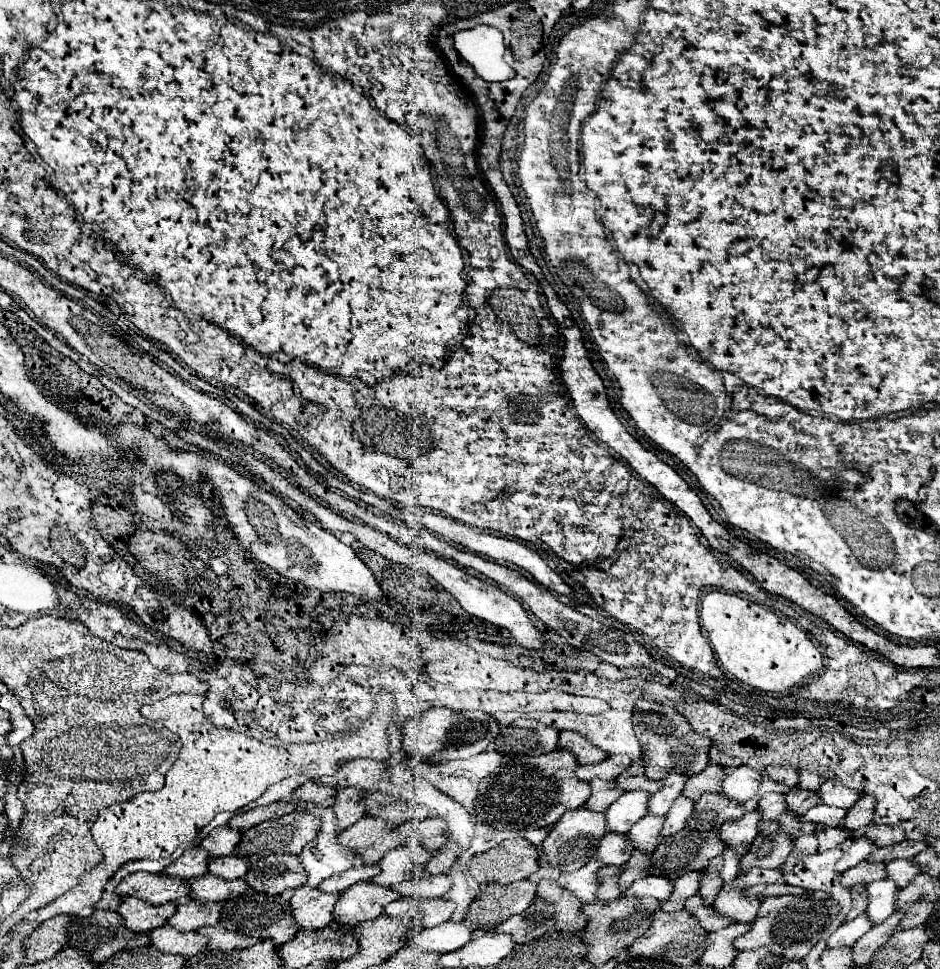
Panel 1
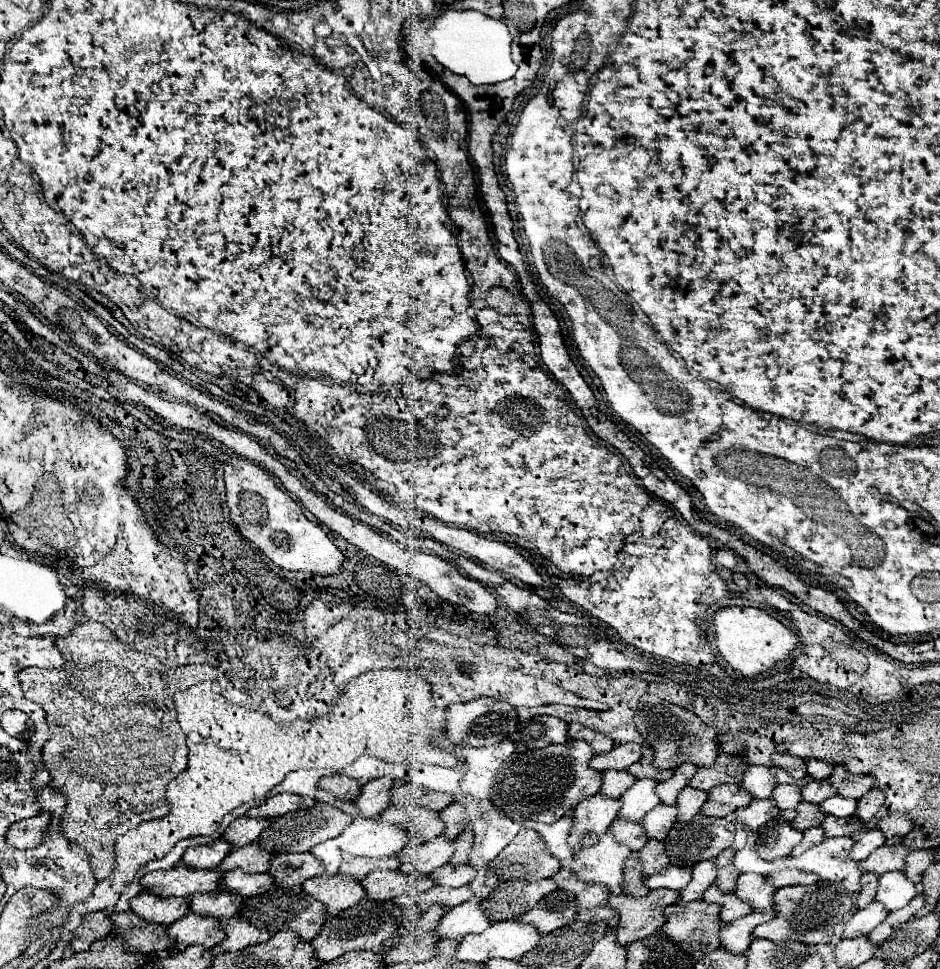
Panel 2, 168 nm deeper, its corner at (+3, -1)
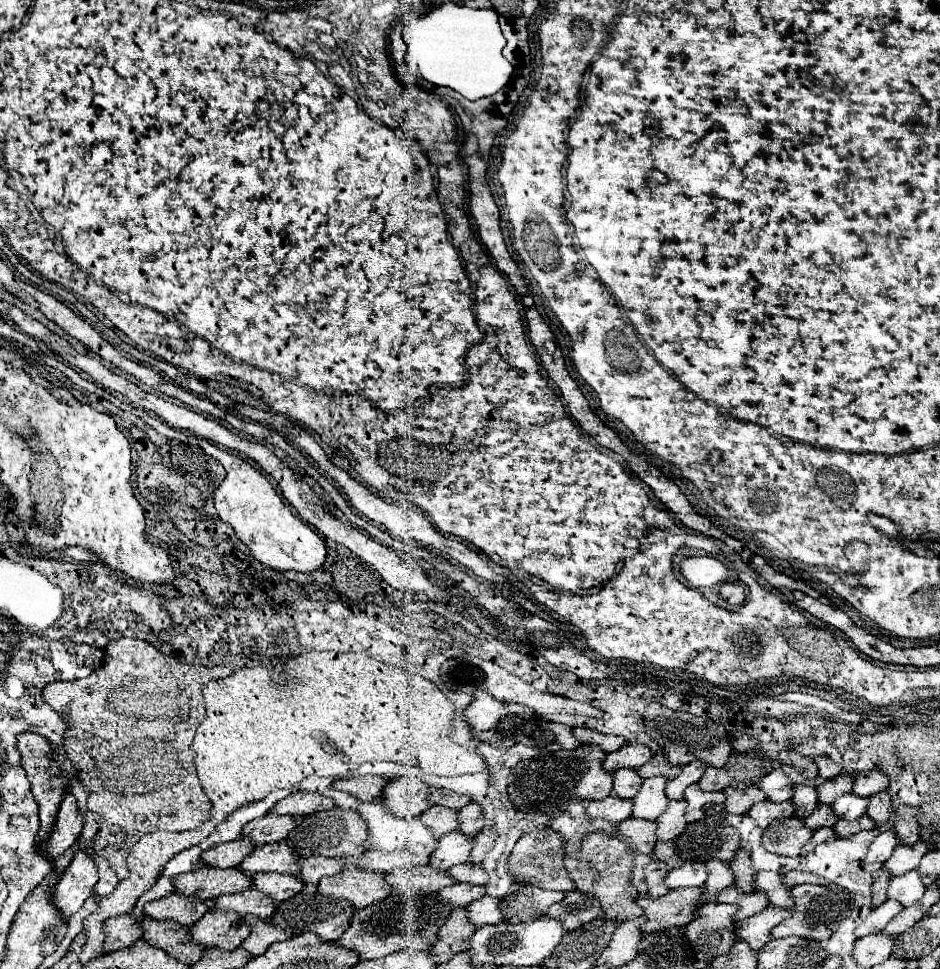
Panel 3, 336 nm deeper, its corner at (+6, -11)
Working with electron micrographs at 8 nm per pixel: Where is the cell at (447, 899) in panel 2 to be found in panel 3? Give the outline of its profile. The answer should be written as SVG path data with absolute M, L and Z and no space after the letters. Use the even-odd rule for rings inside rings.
M455 883L451 887L445 887L439 891L439 901L445 901L451 907L467 907L477 897L485 895L485 887Z

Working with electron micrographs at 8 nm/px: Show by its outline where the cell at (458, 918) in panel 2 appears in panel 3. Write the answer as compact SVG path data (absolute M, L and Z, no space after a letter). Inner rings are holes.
M481 897L477 901L473 901L469 907L467 907L467 917L469 921L475 925L475 929L479 927L487 927L487 925L497 925L503 921L503 913L499 909L499 903L501 899L493 899L493 897Z

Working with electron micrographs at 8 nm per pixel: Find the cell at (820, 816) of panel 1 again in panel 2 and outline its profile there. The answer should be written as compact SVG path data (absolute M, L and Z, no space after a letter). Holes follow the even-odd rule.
M834 795L834 797L826 799L824 803L820 803L820 809L824 813L836 815L836 817L852 817L856 813L856 807L858 807L856 799L848 799L842 795Z

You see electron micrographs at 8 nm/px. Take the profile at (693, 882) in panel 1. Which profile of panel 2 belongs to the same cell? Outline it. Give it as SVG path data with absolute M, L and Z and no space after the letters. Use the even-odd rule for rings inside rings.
M706 859L706 861L696 863L694 869L692 869L692 881L690 881L688 887L682 891L682 897L680 897L678 903L688 903L688 901L702 899L704 891L714 883L716 873L718 873L716 859Z

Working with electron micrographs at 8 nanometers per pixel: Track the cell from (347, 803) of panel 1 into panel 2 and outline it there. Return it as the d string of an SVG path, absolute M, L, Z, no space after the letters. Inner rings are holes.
M380 777L372 779L362 787L360 797L356 799L356 805L360 807L360 813L364 817L378 817L384 809L390 807L390 791L392 791L394 779Z

